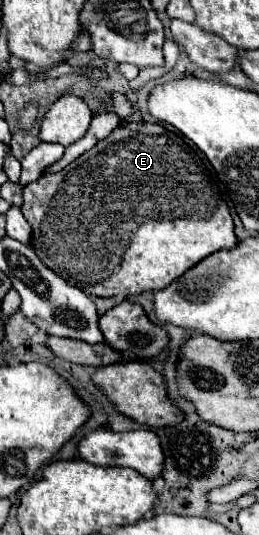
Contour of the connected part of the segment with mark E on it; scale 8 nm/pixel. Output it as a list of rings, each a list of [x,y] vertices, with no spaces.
[[[121,122],[107,138],[99,140],[91,150],[81,154],[77,160],[73,160],[61,172],[41,176],[39,180],[25,186],[23,198],[25,198],[25,204],[23,204],[21,212],[27,218],[27,222],[31,222],[31,226],[33,226],[33,240],[31,240],[33,250],[39,254],[39,258],[43,260],[45,266],[49,266],[55,274],[59,274],[67,282],[77,284],[89,296],[99,296],[99,298],[109,298],[109,296],[119,296],[119,294],[121,296],[137,296],[141,292],[155,292],[155,290],[167,288],[175,278],[183,276],[189,268],[193,268],[197,262],[201,262],[209,254],[237,244],[229,206],[219,196],[215,172],[213,172],[213,166],[209,164],[207,156],[197,146],[193,146],[193,142],[189,138],[185,138],[183,134],[173,132],[161,124]]]

